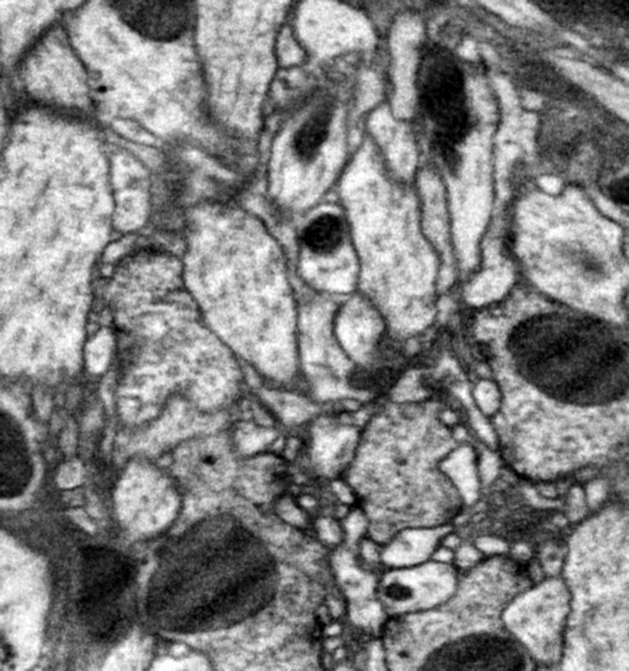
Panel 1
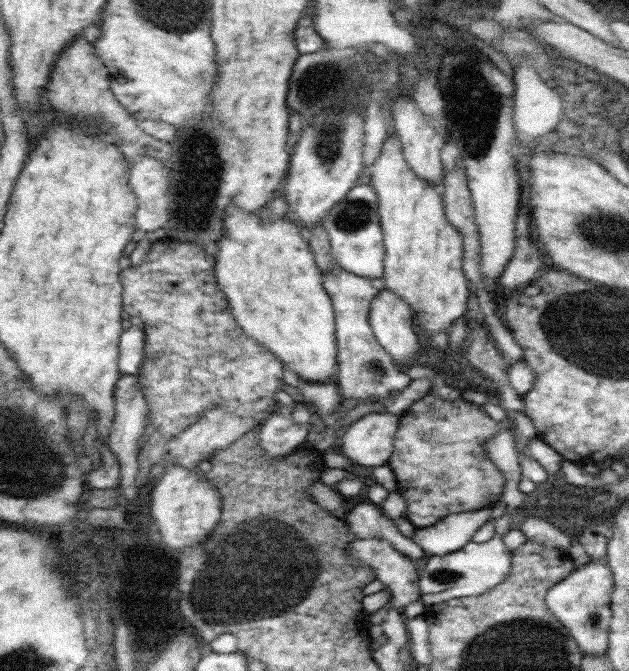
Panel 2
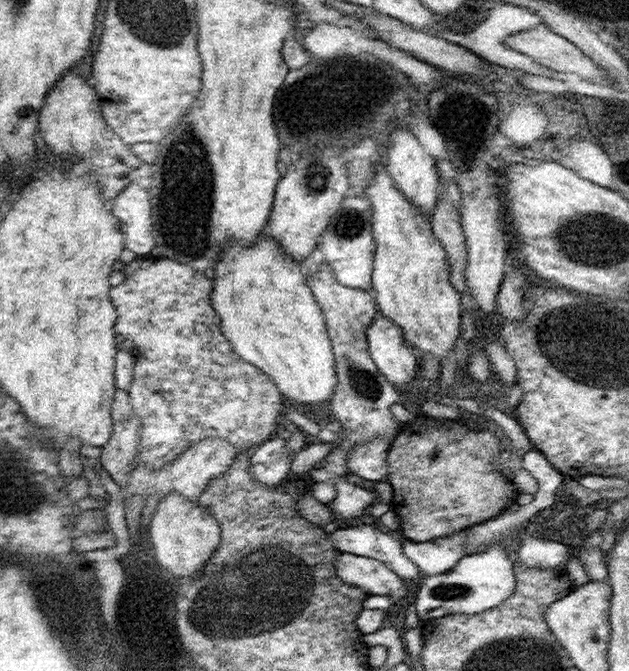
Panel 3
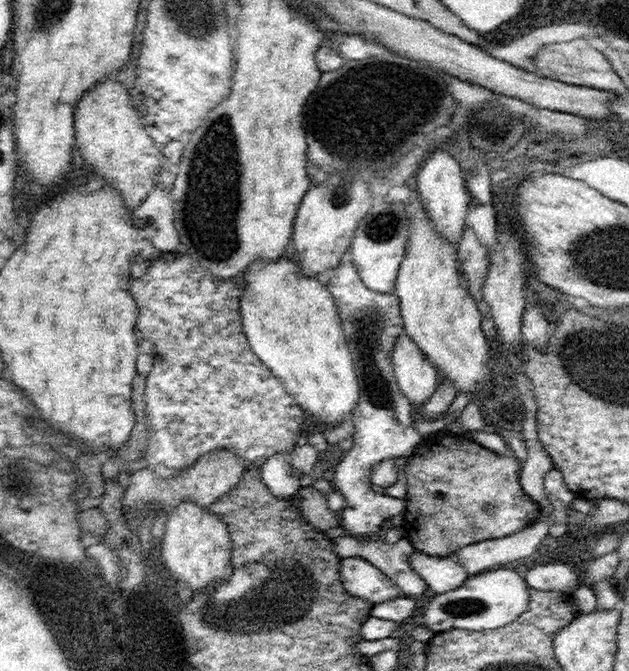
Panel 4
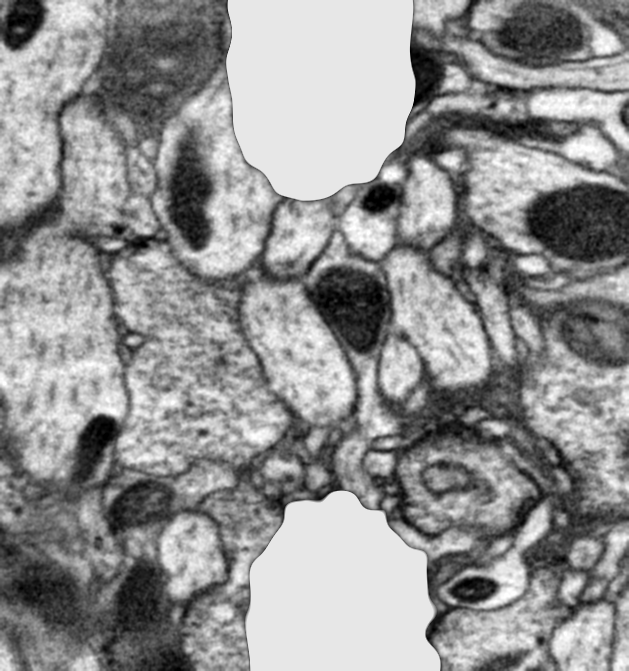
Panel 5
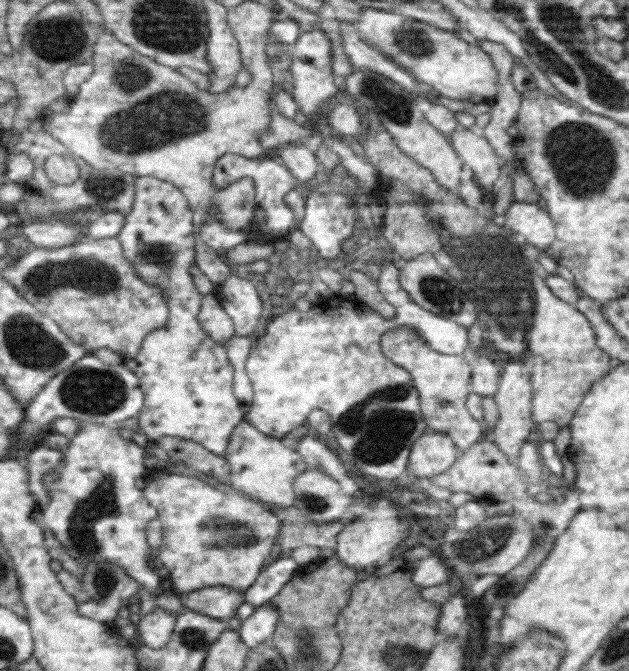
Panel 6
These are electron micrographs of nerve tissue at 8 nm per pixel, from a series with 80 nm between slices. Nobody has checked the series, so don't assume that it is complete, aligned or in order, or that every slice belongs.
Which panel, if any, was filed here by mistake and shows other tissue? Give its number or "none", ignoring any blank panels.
6

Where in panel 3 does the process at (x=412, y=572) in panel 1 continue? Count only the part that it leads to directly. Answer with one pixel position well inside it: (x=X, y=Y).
(x=483, y=581)

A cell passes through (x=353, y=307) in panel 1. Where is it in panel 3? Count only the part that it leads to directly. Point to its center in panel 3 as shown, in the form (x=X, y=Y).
(x=386, y=343)

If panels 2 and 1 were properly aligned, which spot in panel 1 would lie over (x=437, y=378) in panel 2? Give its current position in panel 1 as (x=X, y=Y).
(x=402, y=396)

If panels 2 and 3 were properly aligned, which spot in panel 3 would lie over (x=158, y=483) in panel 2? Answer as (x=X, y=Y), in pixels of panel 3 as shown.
(x=154, y=502)

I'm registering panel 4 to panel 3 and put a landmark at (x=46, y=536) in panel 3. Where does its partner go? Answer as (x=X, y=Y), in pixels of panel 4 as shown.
(x=57, y=526)

